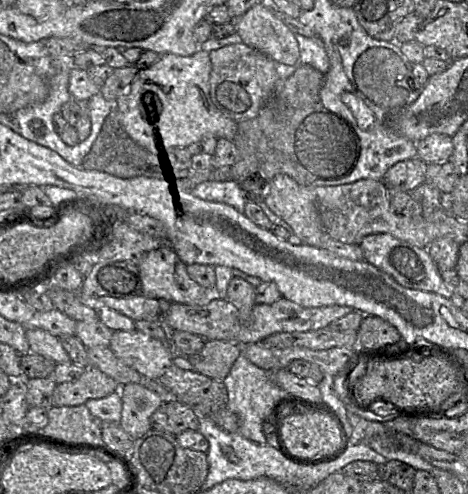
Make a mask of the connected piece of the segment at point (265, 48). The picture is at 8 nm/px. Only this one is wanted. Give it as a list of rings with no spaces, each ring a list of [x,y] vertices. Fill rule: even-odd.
[[[270,2],[253,6],[235,20],[243,43],[283,65],[297,66],[299,44],[293,30],[277,15]]]

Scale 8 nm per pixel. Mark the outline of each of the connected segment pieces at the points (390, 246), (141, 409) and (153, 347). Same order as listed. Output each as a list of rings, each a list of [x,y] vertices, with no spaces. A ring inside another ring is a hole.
[[[389,234],[368,235],[359,244],[363,252],[363,260],[391,276],[400,285],[452,298],[451,289],[445,284],[441,272],[430,257],[427,249],[416,247],[410,243],[398,240]]]
[[[129,383],[119,390],[122,411],[119,425],[136,440],[151,429],[151,416],[165,398],[139,384]]]
[[[138,330],[113,331],[109,348],[125,365],[152,380],[159,380],[174,358],[174,350],[169,342],[162,342]]]

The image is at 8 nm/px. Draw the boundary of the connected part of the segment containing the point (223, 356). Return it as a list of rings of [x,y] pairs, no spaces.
[[[209,340],[196,354],[187,356],[194,371],[223,381],[241,353],[241,346],[232,342]]]

